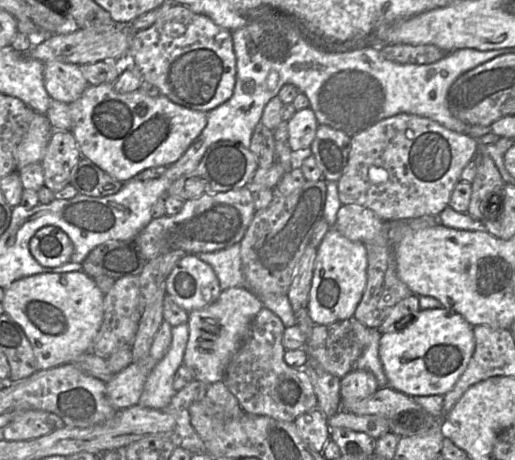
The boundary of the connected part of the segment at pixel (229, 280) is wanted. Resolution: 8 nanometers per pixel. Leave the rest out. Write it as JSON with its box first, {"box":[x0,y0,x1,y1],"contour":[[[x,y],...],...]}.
{"box":[195,243,248,291],"contour":[[[240,243],[226,249],[195,255],[213,268],[222,291],[231,287],[248,286],[242,270]]]}

